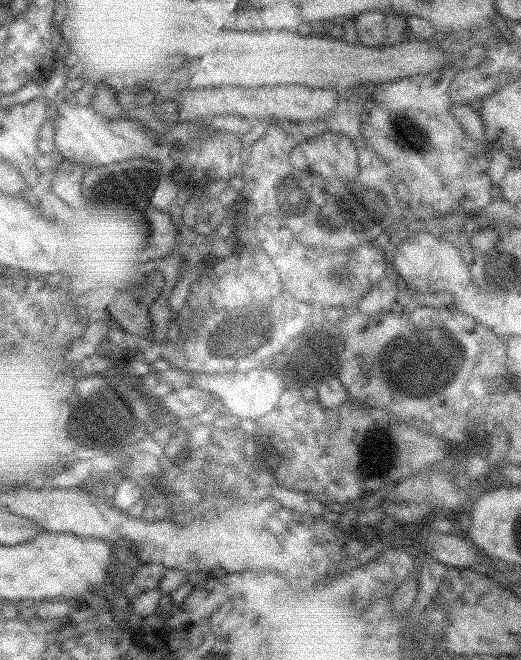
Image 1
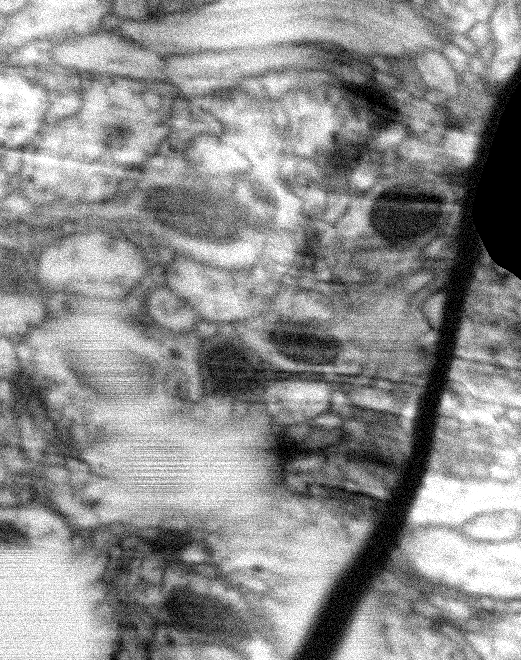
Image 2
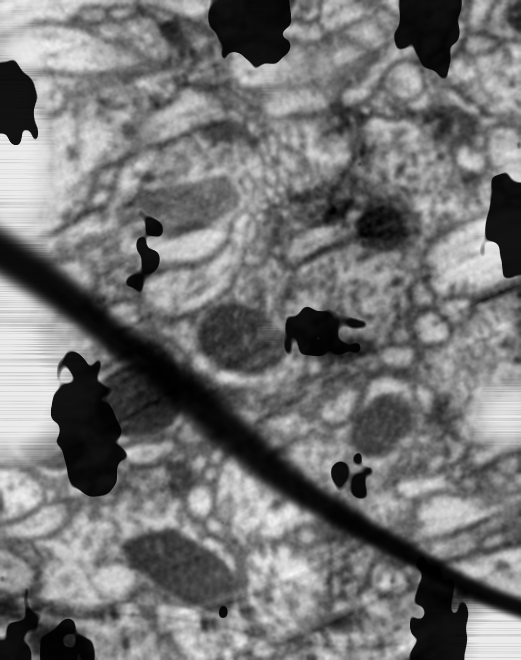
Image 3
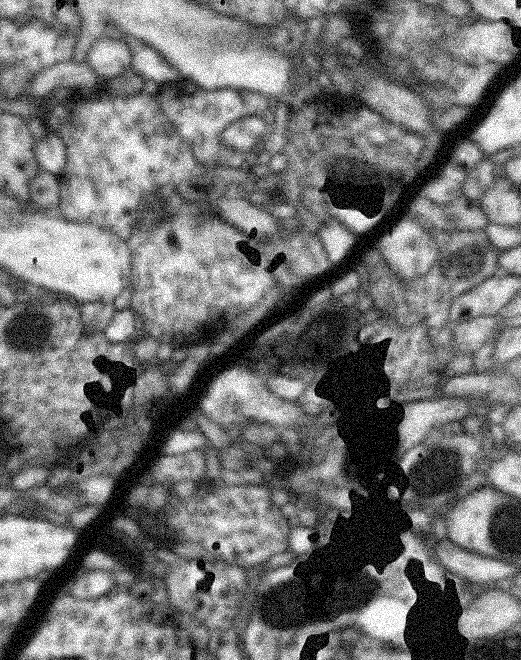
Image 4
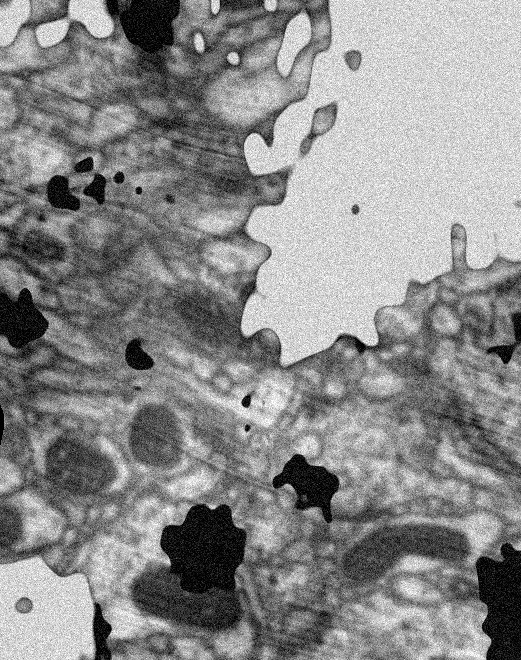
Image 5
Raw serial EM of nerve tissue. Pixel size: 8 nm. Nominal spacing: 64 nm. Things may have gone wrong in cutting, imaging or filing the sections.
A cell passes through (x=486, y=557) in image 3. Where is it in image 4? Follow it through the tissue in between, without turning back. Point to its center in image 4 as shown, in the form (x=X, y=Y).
(x=15, y=548)

